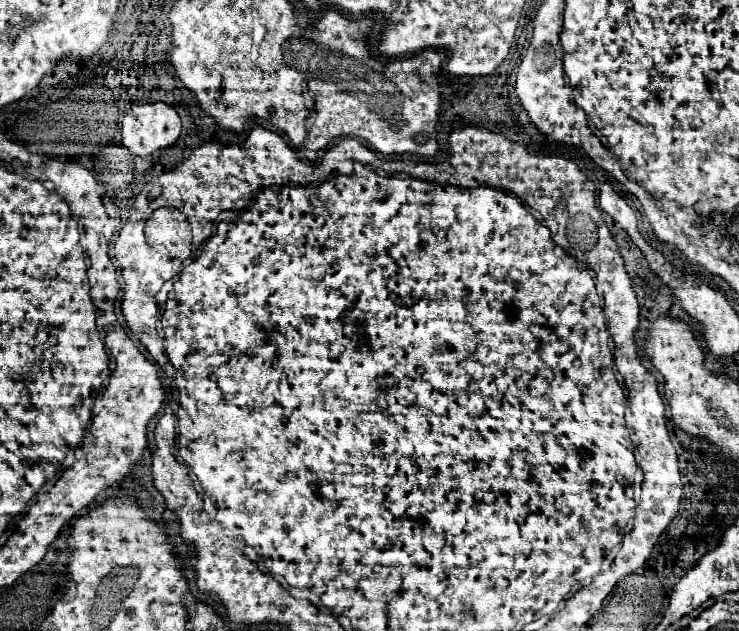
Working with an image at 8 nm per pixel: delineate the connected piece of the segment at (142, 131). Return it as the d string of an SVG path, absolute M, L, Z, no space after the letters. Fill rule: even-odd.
M163 102L139 104L123 118L121 134L123 146L135 156L149 156L159 148L175 146L181 136L181 120L175 108Z

